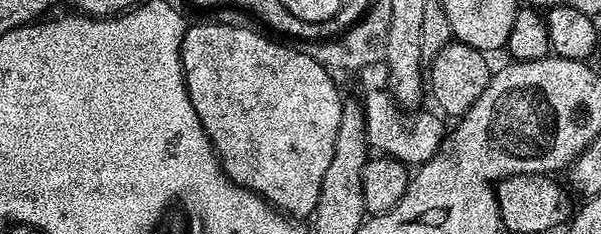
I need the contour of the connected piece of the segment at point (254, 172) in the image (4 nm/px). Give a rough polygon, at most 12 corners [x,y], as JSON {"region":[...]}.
{"region":[[249,27],[181,42],[225,174],[312,216],[336,78]]}

